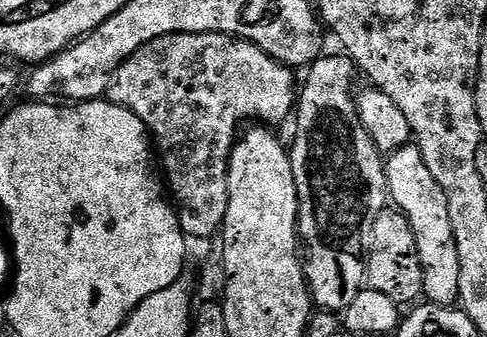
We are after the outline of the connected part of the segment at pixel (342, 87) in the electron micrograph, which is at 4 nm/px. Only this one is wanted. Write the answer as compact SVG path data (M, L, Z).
M323 54L305 72L306 84L301 84L296 99L298 132L294 147L289 148L292 173L298 190L298 238L304 244L304 270L310 297L315 308L344 313L366 283L366 256L372 225L381 211L387 210L386 165L381 151L376 149L368 129L360 125L353 59L345 54Z

